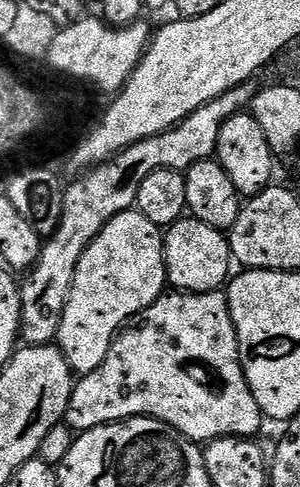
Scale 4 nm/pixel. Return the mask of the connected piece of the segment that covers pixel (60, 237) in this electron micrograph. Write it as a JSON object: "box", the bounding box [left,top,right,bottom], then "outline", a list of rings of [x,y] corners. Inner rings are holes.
{"box":[19,80,257,346],"outline":[[[252,80],[235,86],[222,96],[202,104],[202,108],[186,116],[171,130],[130,144],[112,158],[91,167],[85,173],[88,174],[85,178],[67,183],[62,204],[62,220],[56,231],[47,235],[46,241],[41,245],[38,260],[32,269],[27,271],[25,278],[28,279],[19,283],[20,338],[23,345],[51,346],[59,339],[62,316],[70,300],[70,288],[74,284],[78,264],[82,256],[86,256],[86,248],[94,244],[102,228],[106,228],[106,224],[110,224],[114,216],[135,207],[142,180],[146,180],[150,172],[183,172],[189,170],[195,162],[209,161],[215,155],[218,132],[222,132],[222,124],[226,124],[226,120],[230,120],[235,114],[247,111],[257,89],[257,83]]]}

